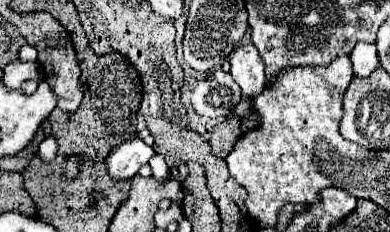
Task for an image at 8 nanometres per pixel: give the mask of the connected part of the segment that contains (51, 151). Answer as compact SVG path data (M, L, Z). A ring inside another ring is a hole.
M48 134L44 140L42 140L42 144L40 144L40 148L38 148L38 154L40 154L40 158L44 160L44 162L52 162L54 160L54 156L56 156L56 138L52 136L52 134Z

